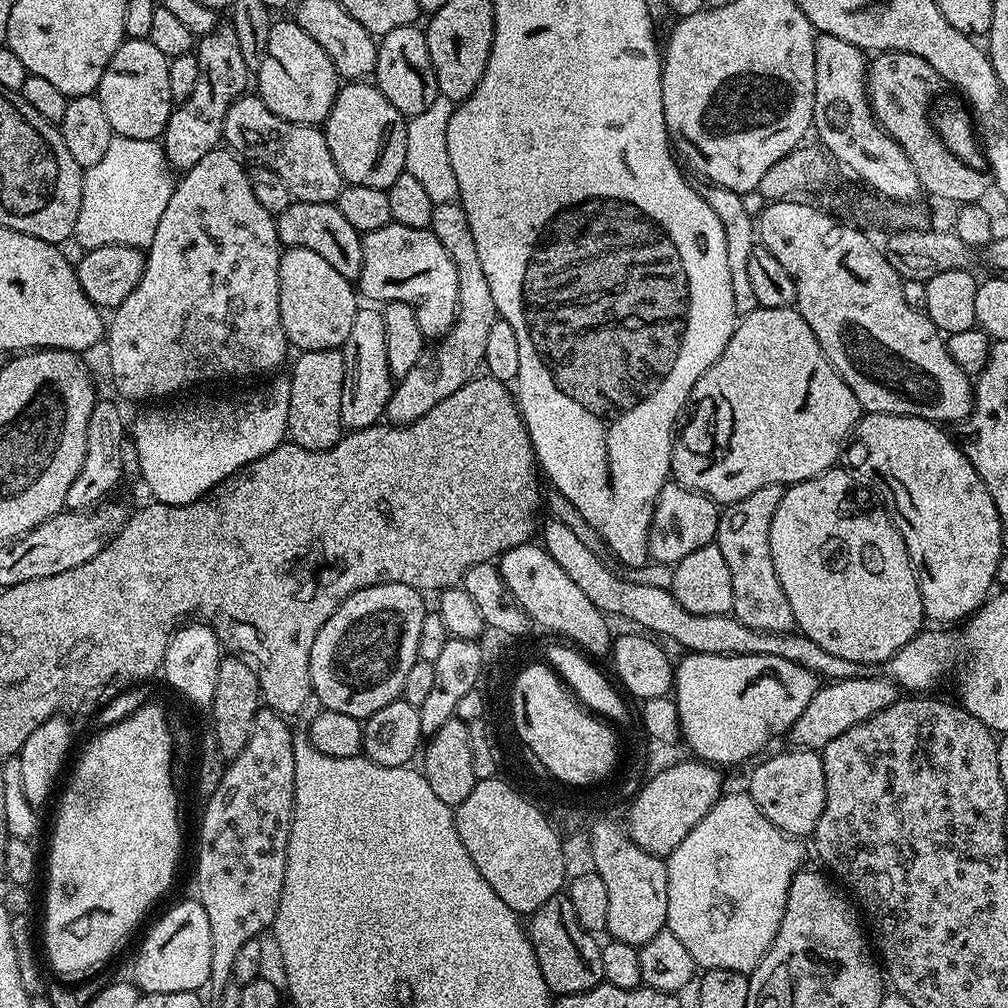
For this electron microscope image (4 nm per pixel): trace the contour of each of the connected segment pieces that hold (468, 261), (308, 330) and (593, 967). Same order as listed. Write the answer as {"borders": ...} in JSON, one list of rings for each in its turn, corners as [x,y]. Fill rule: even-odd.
{"borders":[[[[456,200],[433,204],[432,206],[432,226],[431,232],[446,246],[446,254],[454,262],[454,270],[458,270],[458,310],[456,311],[456,321],[449,330],[447,336],[443,337],[435,345],[436,352],[425,351],[422,358],[418,358],[418,366],[410,370],[410,374],[399,377],[398,383],[392,389],[392,396],[388,399],[386,409],[386,420],[389,425],[412,424],[422,414],[434,410],[438,402],[450,398],[454,390],[466,386],[468,380],[473,379],[481,371],[486,354],[486,337],[490,334],[490,326],[498,319],[498,313],[494,306],[494,294],[490,294],[490,282],[486,282],[486,274],[482,271],[482,262],[478,259],[478,246],[474,246],[474,234],[470,234],[470,218],[466,218],[466,210]]],[[[284,248],[278,266],[278,302],[282,330],[293,349],[300,352],[343,349],[346,338],[350,338],[358,292],[353,281],[338,274],[322,254],[314,254],[314,250],[305,248]]],[[[566,894],[550,898],[550,902],[531,913],[530,920],[530,939],[534,954],[538,958],[542,978],[546,978],[546,986],[550,991],[557,997],[573,996],[597,988],[602,983],[604,975],[601,945],[596,944],[597,937],[586,931],[582,922],[578,922],[578,914],[574,914],[574,906],[570,906],[570,898]]]]}

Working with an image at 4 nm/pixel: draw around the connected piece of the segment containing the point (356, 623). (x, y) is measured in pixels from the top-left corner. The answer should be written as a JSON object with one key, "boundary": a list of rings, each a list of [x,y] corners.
{"boundary":[[[375,584],[358,590],[330,614],[326,626],[318,630],[310,650],[310,678],[315,699],[324,708],[350,714],[361,722],[374,710],[401,699],[406,674],[420,659],[418,637],[422,635],[425,597],[401,584]]]}

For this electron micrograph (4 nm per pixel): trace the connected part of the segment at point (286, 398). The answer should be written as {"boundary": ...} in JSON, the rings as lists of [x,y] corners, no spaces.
{"boundary":[[[277,375],[277,380],[269,379],[268,385],[265,388],[260,388],[257,392],[252,392],[249,396],[240,396],[237,400],[220,400],[217,404],[196,404],[193,408],[160,408],[164,406],[148,406],[144,413],[137,418],[136,421],[131,421],[130,424],[130,444],[136,447],[136,464],[140,467],[140,476],[144,479],[146,487],[152,491],[151,499],[162,504],[189,504],[206,495],[211,488],[219,488],[230,477],[239,472],[248,464],[253,464],[254,461],[260,460],[266,454],[270,454],[270,450],[274,450],[278,445],[285,443],[288,436],[288,411],[290,410],[290,379],[287,375]]]}

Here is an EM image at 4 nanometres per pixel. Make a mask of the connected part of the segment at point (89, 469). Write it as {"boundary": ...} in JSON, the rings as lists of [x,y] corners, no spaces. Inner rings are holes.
{"boundary":[[[97,399],[94,410],[90,410],[90,426],[86,426],[86,458],[78,478],[74,478],[74,486],[66,494],[69,509],[90,508],[111,493],[108,491],[119,482],[124,468],[124,444],[126,448],[126,420],[124,424],[119,406],[112,400]]]}

